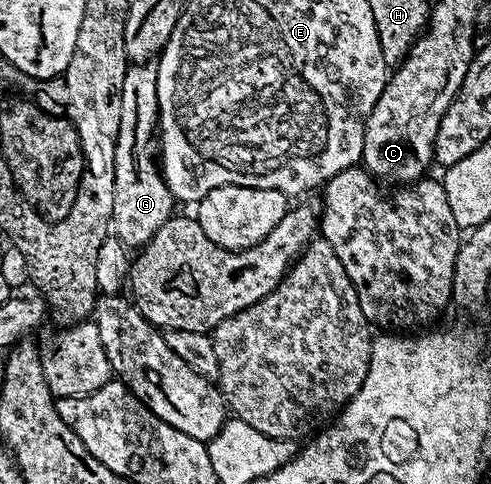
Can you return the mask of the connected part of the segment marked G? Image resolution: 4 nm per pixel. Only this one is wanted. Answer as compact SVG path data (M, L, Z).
M136 63L126 68L120 97L120 133L114 154L114 196L112 197L112 235L127 249L140 249L176 211L174 194L162 176L156 158L158 131L158 64Z

